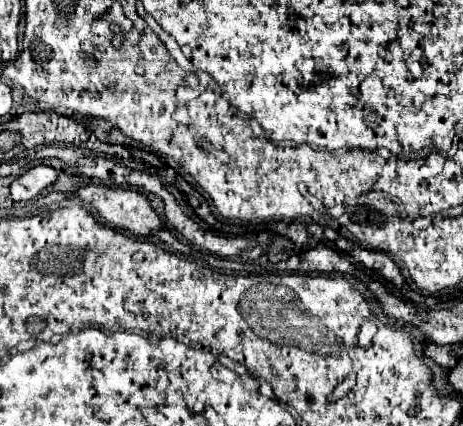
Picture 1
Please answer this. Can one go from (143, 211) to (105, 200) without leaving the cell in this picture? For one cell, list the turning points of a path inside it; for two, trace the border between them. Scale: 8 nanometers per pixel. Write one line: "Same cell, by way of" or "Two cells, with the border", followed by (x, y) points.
Same cell, by way of (114, 211)

